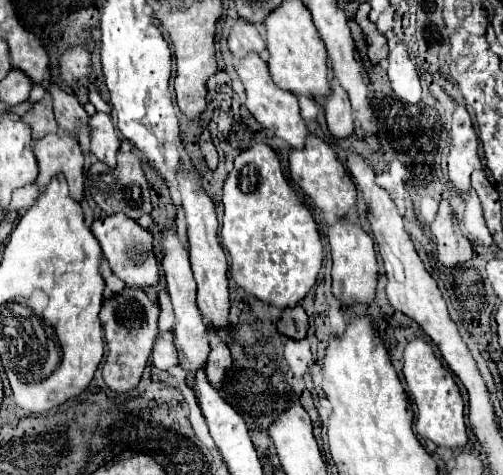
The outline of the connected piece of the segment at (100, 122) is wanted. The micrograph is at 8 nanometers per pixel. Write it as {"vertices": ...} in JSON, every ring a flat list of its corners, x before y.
{"vertices":[[95,113,89,119,89,125,91,125,91,153,95,153,99,161,111,167,113,163,117,163,115,155,121,145,121,139,117,135,111,117,107,113]]}

